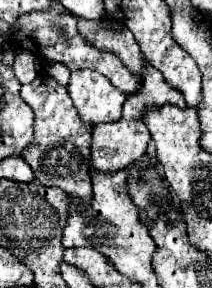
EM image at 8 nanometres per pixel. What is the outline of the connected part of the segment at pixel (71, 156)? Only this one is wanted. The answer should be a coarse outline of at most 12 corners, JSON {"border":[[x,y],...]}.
{"border":[[22,85],[34,139],[22,151],[42,185],[90,201],[90,139],[64,87]]}

